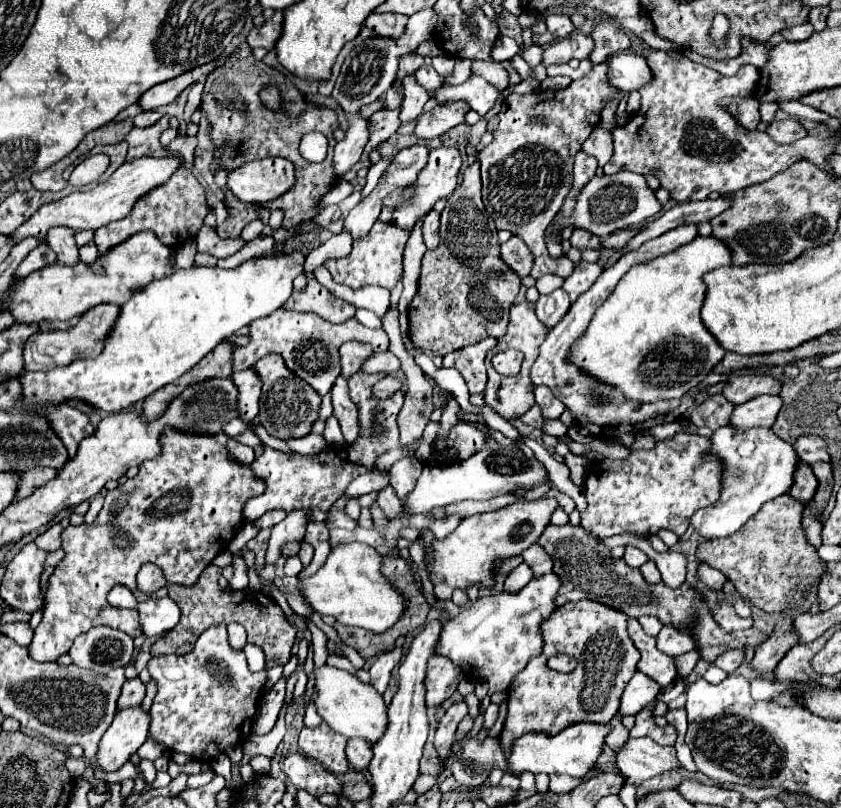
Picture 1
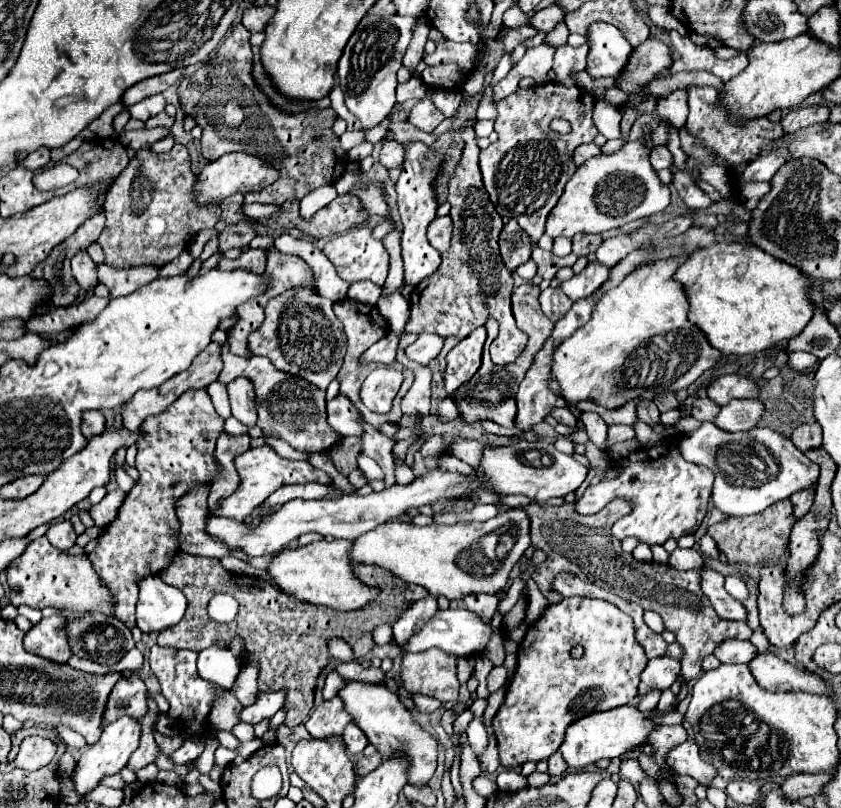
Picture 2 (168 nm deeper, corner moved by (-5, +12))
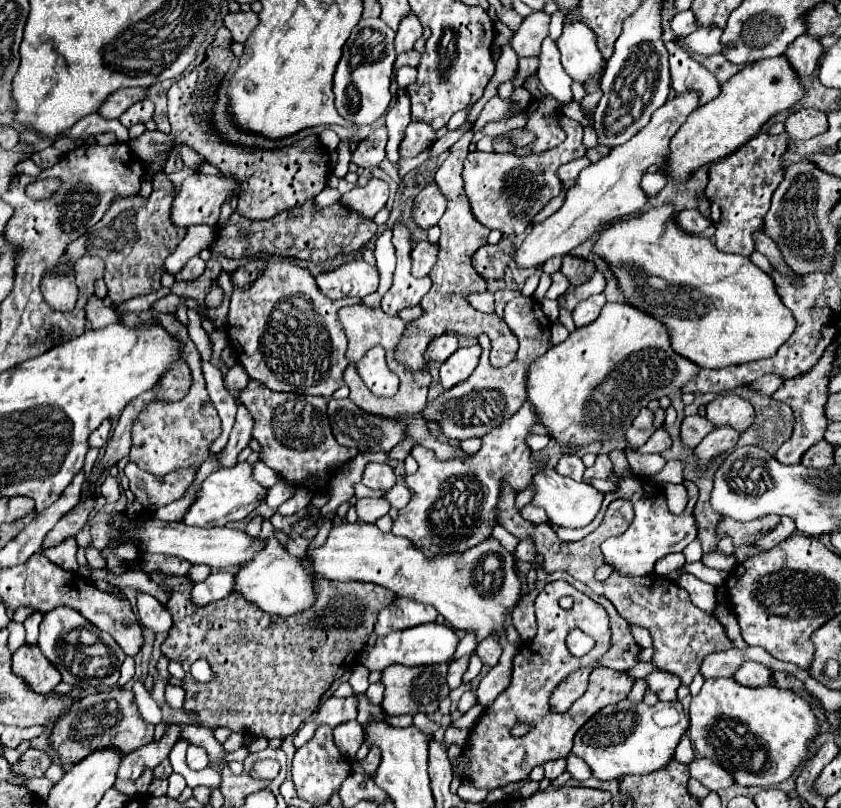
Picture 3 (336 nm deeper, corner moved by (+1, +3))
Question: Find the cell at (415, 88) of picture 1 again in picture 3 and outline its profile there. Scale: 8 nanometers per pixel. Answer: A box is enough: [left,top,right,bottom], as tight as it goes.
[396,13,422,53]

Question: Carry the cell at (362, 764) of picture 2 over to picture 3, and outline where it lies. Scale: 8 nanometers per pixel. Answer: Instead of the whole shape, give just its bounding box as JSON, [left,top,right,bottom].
[362,747,380,775]

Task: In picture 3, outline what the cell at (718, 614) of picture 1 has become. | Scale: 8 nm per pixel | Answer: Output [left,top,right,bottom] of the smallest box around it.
[676,573,716,613]

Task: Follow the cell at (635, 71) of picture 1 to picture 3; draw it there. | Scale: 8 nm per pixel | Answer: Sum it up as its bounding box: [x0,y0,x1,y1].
[556,23,604,83]

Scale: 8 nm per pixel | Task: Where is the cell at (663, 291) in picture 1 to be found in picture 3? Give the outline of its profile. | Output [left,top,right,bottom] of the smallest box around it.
[526,303,700,453]

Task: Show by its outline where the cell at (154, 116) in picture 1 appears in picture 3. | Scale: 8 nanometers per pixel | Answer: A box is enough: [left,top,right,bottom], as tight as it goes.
[120,99,154,127]

